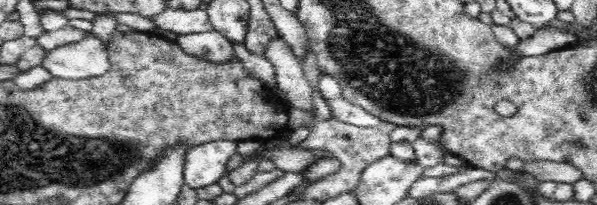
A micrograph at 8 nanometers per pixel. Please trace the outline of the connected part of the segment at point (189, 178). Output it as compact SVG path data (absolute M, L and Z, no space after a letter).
M214 140L193 146L186 152L184 183L193 189L218 183L226 174L226 164L236 151L237 141Z

